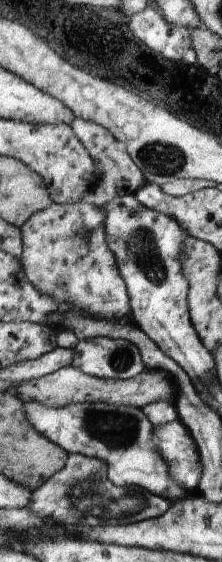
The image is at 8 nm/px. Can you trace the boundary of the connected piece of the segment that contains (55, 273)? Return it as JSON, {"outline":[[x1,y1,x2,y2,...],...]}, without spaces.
{"outline":[[53,201,50,207,34,214,19,229,22,238,20,263,28,281,41,292,51,295,57,302,67,302,104,320,132,322,127,285,120,275,116,257,108,247,104,225,106,221,107,213,101,206,86,202,57,204]]}

